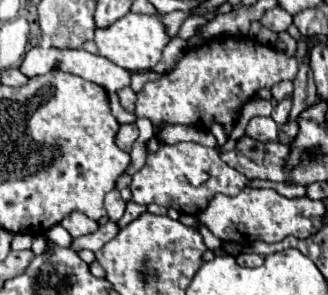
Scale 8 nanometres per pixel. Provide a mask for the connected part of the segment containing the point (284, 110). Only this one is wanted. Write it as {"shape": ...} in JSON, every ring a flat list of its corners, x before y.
{"shape":[[284,98,280,100,274,110,272,110,272,118,276,124,286,124,288,120,288,114,290,114,290,106,292,106,292,98]]}

